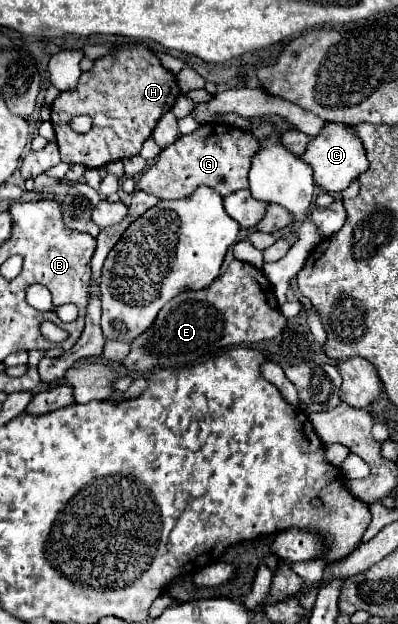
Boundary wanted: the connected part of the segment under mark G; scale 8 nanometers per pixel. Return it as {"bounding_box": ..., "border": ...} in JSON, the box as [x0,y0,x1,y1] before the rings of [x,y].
{"bounding_box":[138,123,260,199],"border":[[[204,123],[194,133],[182,135],[162,149],[154,165],[140,175],[138,187],[160,199],[182,199],[192,195],[200,185],[206,185],[226,197],[238,189],[248,189],[248,171],[258,149],[260,141],[248,131],[224,123]]]}

